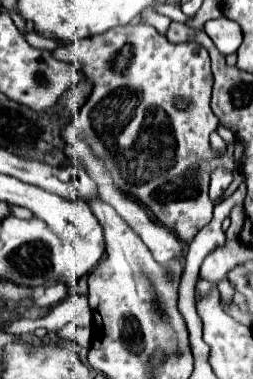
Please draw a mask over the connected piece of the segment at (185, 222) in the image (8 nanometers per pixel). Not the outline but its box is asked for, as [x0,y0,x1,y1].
[51,22,233,244]

